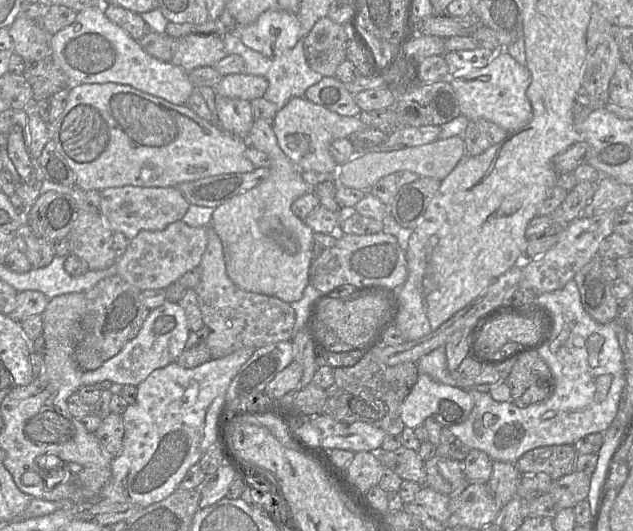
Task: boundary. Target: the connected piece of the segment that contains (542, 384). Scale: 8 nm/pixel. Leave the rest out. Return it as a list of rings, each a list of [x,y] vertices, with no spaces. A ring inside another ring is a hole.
[[[531,350],[515,360],[506,379],[511,401],[527,407],[548,399],[555,389],[554,376],[537,350]]]

